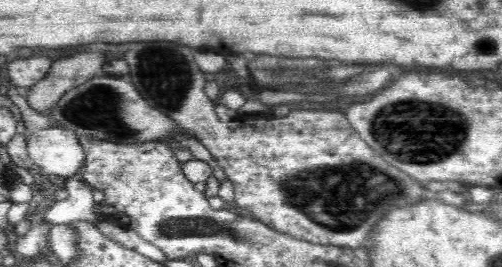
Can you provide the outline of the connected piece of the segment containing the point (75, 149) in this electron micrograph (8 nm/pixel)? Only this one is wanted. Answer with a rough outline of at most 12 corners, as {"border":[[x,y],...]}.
{"border":[[59,125],[32,133],[29,157],[45,174],[83,167],[79,136]]}

